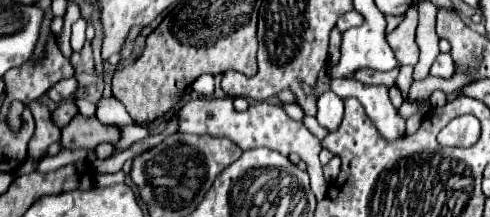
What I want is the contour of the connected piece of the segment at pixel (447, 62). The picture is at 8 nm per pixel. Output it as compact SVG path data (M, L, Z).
M448 52L446 54L438 54L438 58L434 60L434 64L430 68L430 74L432 76L440 76L440 78L450 78L454 74L452 56Z

